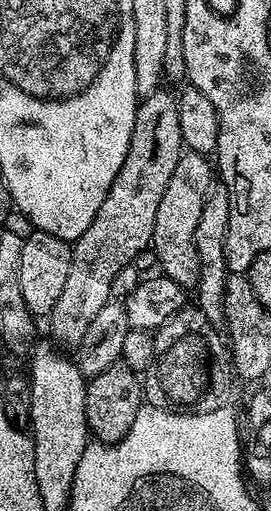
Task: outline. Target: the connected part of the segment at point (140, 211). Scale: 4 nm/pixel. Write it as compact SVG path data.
M161 87L137 104L126 159L90 227L86 227L72 245L70 276L66 278L66 288L50 314L51 340L65 350L79 348L98 311L113 300L114 275L118 275L122 267L133 264L137 260L135 257L152 244L158 203L162 203L166 183L170 183L170 175L174 175L174 167L178 167L178 159L186 149L176 98L175 92Z

